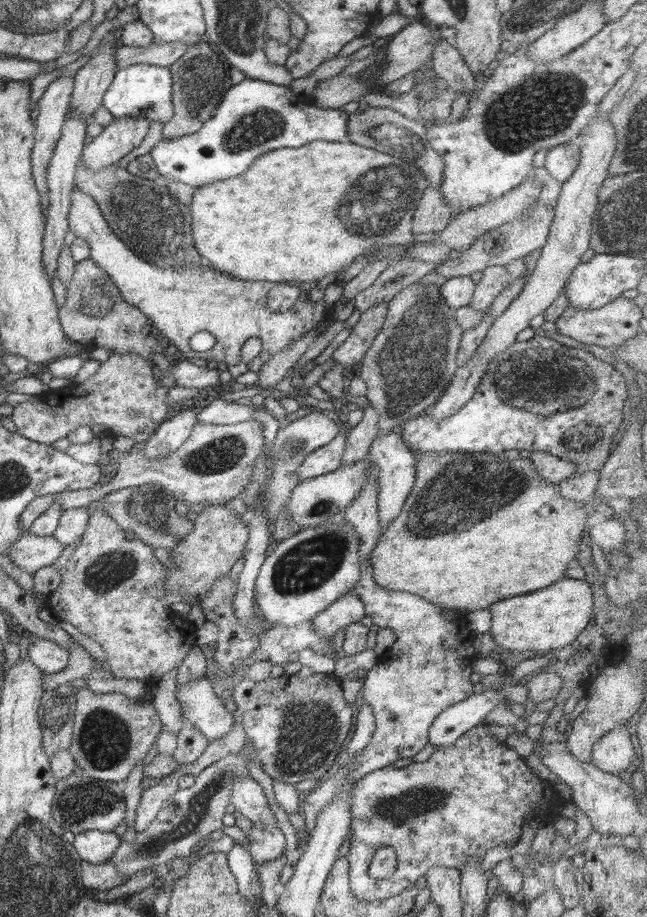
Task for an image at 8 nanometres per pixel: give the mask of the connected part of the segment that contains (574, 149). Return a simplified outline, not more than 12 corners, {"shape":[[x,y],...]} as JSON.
{"shape":[[578,142],[550,148],[543,167],[566,182],[580,162]]}

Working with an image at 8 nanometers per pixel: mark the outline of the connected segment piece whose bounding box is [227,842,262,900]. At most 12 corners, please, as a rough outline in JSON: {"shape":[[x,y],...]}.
{"shape":[[235,842],[227,856],[228,869],[239,893],[261,899],[262,885],[251,853]]}

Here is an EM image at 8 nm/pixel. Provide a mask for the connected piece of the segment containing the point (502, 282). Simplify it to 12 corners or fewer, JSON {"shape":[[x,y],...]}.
{"shape":[[489,266],[475,283],[470,308],[486,310],[509,282],[505,266]]}

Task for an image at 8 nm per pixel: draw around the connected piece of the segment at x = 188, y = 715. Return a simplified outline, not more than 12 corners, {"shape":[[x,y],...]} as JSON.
{"shape":[[208,676],[177,690],[181,713],[208,740],[233,727],[234,713]]}

